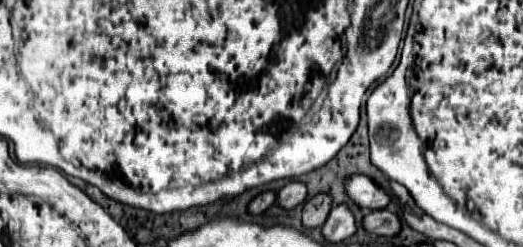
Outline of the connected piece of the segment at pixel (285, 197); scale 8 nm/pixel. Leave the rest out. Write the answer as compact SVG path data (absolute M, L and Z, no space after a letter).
M291 181L277 193L277 203L285 209L291 209L291 207L303 203L305 197L307 197L307 185L301 181Z

